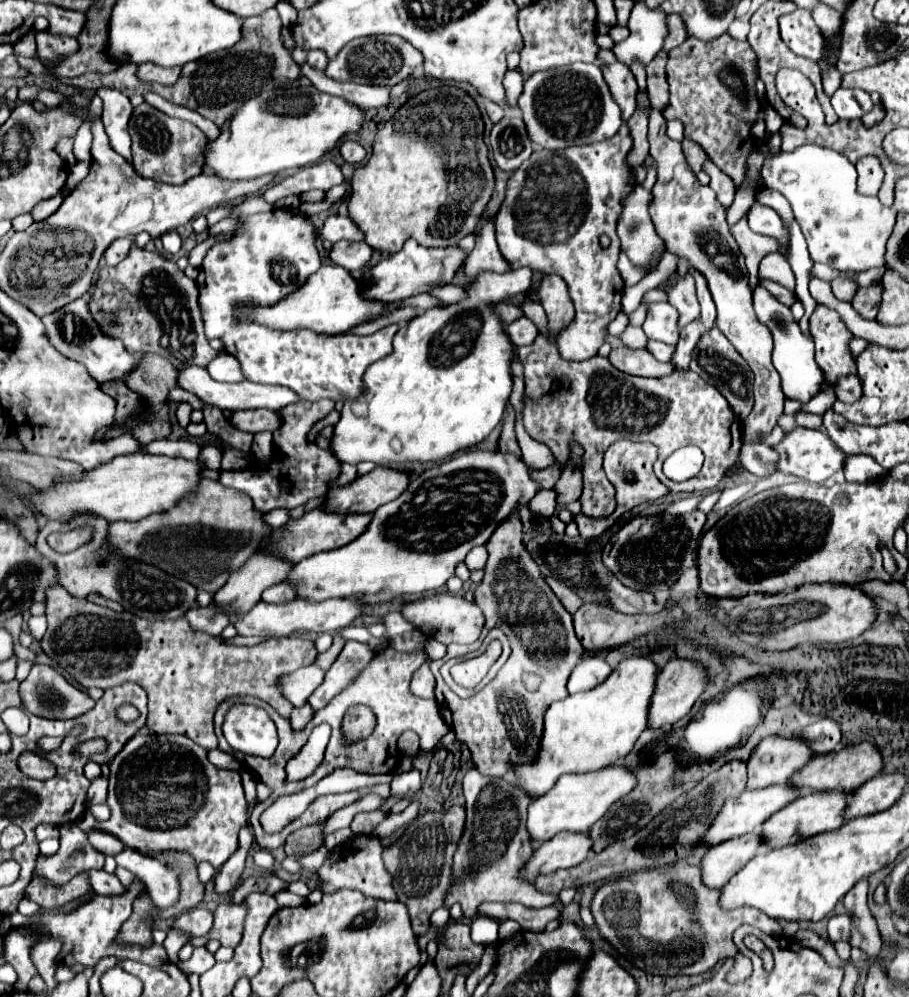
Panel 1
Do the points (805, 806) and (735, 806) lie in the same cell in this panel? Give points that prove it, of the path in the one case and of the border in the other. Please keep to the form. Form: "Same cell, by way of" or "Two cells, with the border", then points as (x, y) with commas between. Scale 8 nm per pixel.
Two cells, with the border (760, 833), (764, 821), (767, 821), (776, 811), (787, 807), (792, 801), (797, 800), (803, 794)

